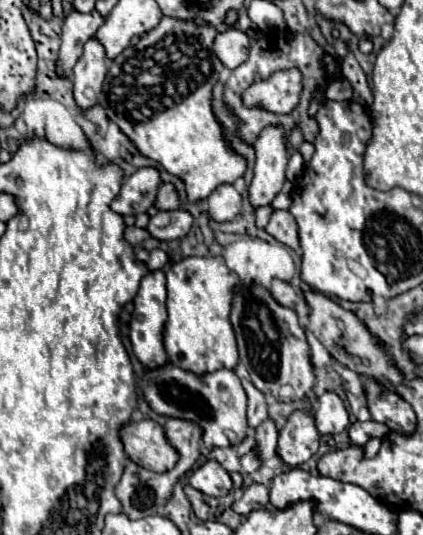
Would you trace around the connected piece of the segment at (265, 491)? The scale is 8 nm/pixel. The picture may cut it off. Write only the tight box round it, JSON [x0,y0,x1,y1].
[233,484,269,516]

